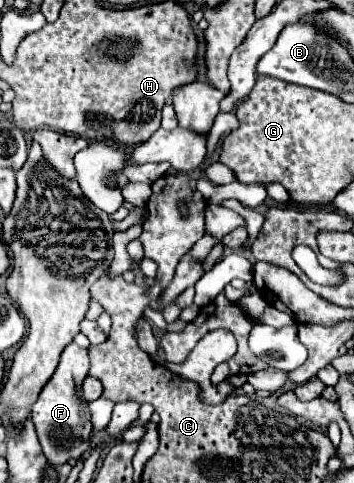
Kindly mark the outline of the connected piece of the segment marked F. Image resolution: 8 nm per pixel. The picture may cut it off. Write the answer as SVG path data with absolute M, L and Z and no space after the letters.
M67 345L61 353L59 367L53 377L41 389L39 399L33 403L33 423L37 429L39 443L51 467L59 467L71 459L71 455L83 455L89 451L89 439L93 435L93 423L89 415L87 401L81 399L77 379L85 379L89 373L89 355L87 349L79 345Z

